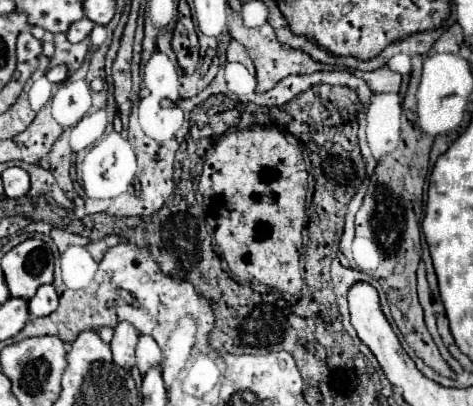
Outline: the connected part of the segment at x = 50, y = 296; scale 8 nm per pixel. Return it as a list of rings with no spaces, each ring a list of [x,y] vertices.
[[[43,285],[39,287],[39,291],[35,293],[35,297],[29,301],[29,313],[35,317],[45,317],[51,315],[57,309],[57,293],[53,285]]]

